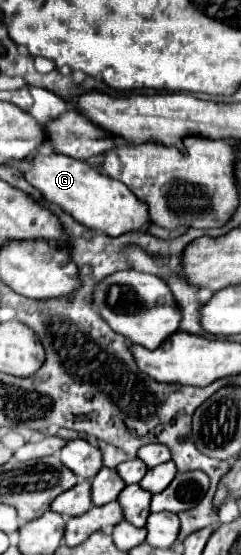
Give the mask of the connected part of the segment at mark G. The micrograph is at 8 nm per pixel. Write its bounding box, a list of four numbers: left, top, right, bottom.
[24,153,148,237]

